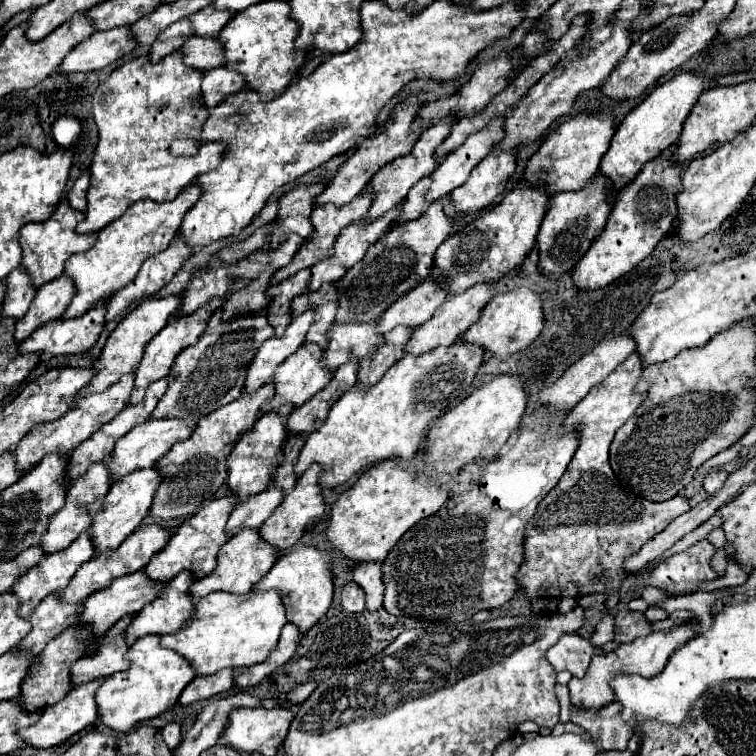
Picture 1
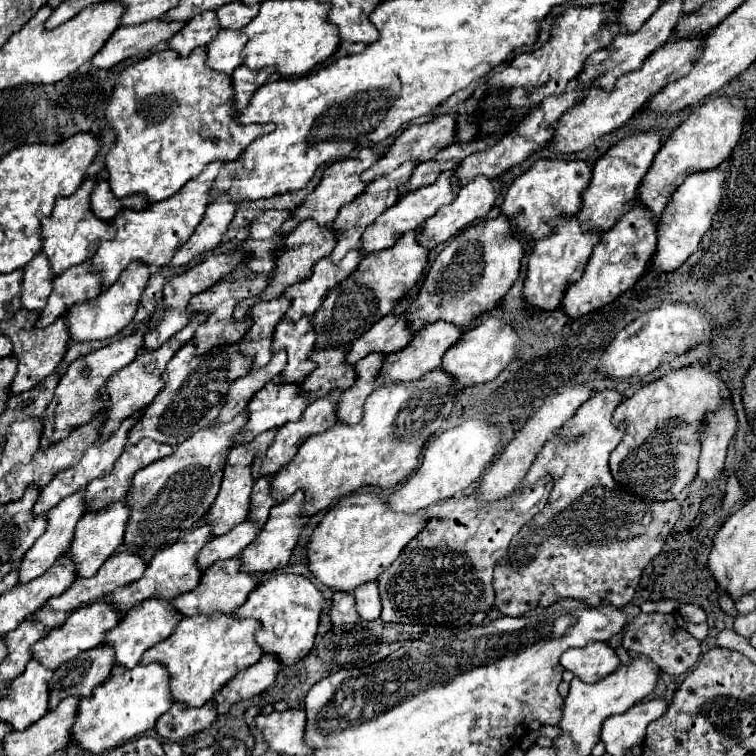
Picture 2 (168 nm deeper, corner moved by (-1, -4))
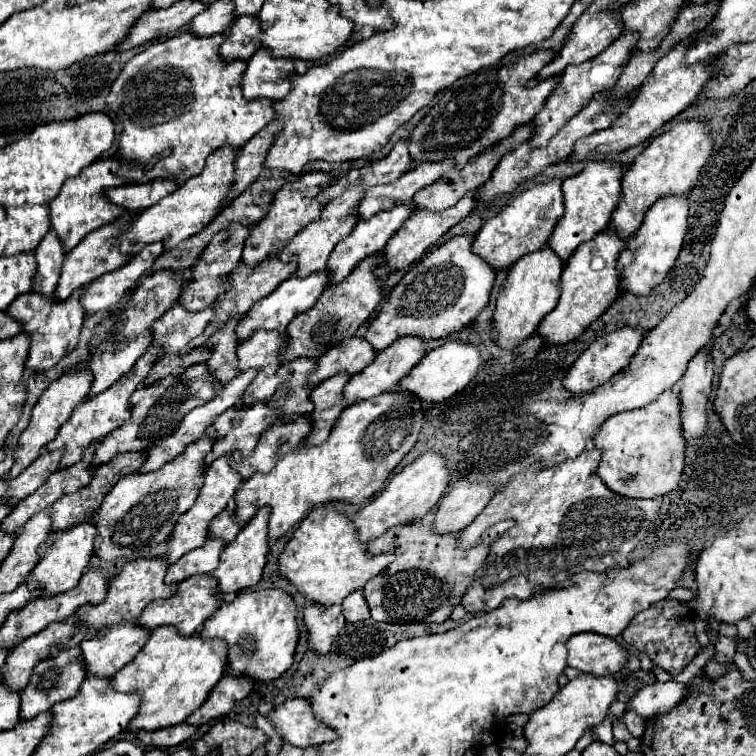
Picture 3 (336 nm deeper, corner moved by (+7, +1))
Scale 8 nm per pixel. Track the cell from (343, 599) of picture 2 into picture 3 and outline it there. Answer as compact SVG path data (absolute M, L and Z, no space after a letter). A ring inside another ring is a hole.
M309 602L303 610L303 618L309 630L309 648L325 654L331 648L333 638L345 624L345 616L339 604L323 606Z

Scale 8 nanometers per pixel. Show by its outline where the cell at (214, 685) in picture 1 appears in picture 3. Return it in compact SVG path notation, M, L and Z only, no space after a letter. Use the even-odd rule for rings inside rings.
M175 724L175 726L167 726L167 728L159 728L159 730L153 730L153 732L147 732L147 730L141 730L137 732L139 740L147 746L155 746L155 748L171 748L171 746L177 746L181 742L185 742L187 738L191 738L195 732L199 730L197 724Z

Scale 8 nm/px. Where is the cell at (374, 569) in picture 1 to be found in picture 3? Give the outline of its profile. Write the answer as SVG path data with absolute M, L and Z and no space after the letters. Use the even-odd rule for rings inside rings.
M355 590L351 592L345 600L343 600L343 616L349 620L349 622L361 622L361 620L367 620L369 618L369 606L363 598L363 590Z

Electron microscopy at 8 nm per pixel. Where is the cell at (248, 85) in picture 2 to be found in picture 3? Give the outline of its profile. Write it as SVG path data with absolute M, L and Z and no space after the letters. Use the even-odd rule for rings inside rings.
M259 48L249 60L247 68L241 76L241 90L245 100L257 100L257 98L269 98L269 100L281 100L281 96L287 96L291 86L283 76L293 70L293 60L287 58L273 58L267 48Z

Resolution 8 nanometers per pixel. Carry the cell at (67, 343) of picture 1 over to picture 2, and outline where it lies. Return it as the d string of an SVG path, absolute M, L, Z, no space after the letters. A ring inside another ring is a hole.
M129 265L121 273L119 281L115 285L111 285L111 289L107 289L107 293L101 293L99 297L91 299L91 301L83 301L83 305L73 305L65 313L67 315L67 323L69 323L71 341L73 343L79 343L79 341L101 341L101 339L117 335L135 317L141 293L147 287L149 277L151 277L151 267L149 265Z

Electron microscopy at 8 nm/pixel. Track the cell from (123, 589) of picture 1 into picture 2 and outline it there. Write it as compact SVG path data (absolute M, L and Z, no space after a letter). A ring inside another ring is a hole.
M105 599L101 601L95 601L91 605L85 605L85 607L79 607L77 611L73 611L69 615L69 619L53 629L51 633L47 633L43 639L39 639L33 647L31 647L31 653L33 653L33 659L37 659L41 665L47 665L47 669L55 671L59 665L63 665L65 661L77 657L81 651L87 651L87 649L93 649L93 647L99 647L105 633L109 629L113 629L121 619L121 613Z

